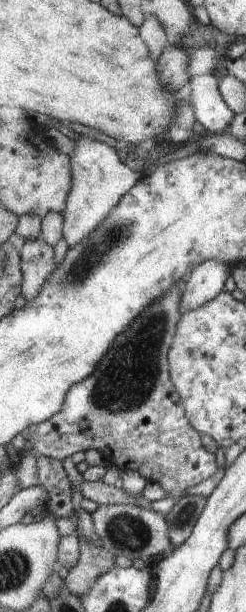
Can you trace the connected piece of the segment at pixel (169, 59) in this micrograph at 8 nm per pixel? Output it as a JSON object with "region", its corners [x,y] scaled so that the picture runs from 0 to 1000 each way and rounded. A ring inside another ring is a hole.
{"region":[[[679,67],[638,106],[659,139],[691,147],[695,154],[711,154],[768,136],[776,123],[760,121],[764,103],[768,90],[756,83]]]}

